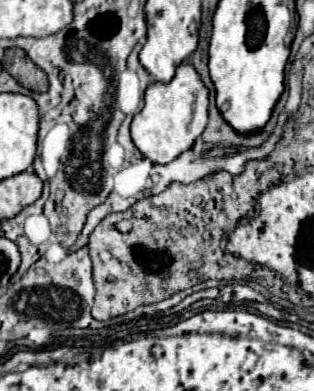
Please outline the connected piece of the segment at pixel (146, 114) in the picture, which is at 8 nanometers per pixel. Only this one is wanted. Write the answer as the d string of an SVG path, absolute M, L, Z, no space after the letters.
M192 63L178 65L170 83L152 83L146 89L144 109L132 119L130 133L134 145L152 163L170 163L180 153L188 151L204 133L208 123L208 89L204 87Z

